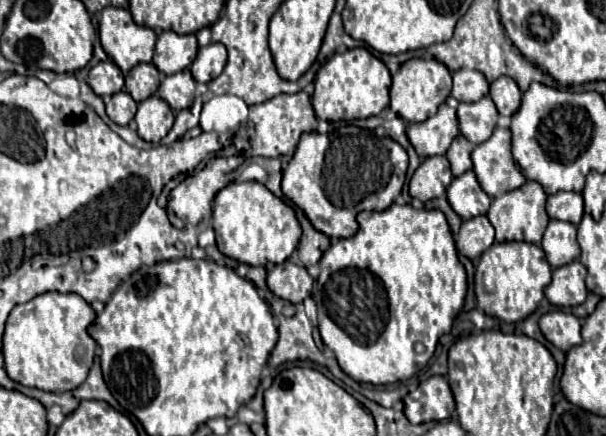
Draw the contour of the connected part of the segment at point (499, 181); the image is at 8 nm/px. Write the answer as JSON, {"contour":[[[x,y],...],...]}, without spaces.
{"contour":[[[495,128],[491,138],[477,144],[471,152],[473,170],[489,198],[517,190],[525,184],[525,176],[511,158],[511,130]]]}

